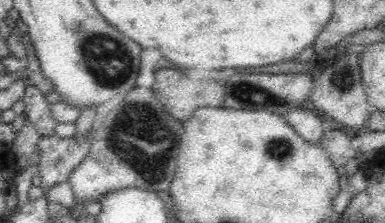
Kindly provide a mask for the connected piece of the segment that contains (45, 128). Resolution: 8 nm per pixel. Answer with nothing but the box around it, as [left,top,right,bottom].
[21,85,57,137]

